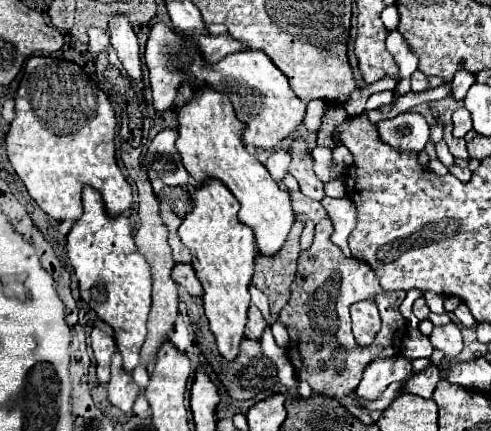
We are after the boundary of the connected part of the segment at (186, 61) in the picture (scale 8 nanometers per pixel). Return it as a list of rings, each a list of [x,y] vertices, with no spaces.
[[[153,23],[145,45],[145,65],[149,67],[155,111],[171,109],[179,87],[187,81],[193,83],[193,89],[215,89],[229,95],[237,119],[245,123],[241,137],[249,147],[273,149],[291,133],[295,133],[295,127],[303,121],[305,103],[295,97],[295,93],[289,89],[289,79],[261,51],[245,49],[231,53],[217,63],[205,63],[193,35],[183,35],[165,23]]]

